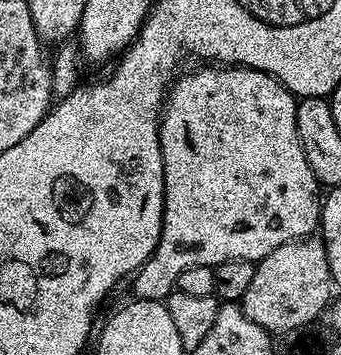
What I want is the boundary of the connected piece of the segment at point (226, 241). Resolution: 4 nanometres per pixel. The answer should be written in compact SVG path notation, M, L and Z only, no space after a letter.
M201 67L194 73L182 72L169 86L164 106L161 110L161 154L163 155L163 183L165 184L165 210L161 220L161 238L148 261L132 274L133 294L136 300L155 300L164 302L174 292L179 275L187 267L215 266L227 263L227 259L247 259L262 261L275 247L283 247L288 241L299 241L302 237L316 234L321 219L322 190L315 175L303 155L303 143L297 138L295 111L298 98L283 83L276 81L269 73L244 67Z

